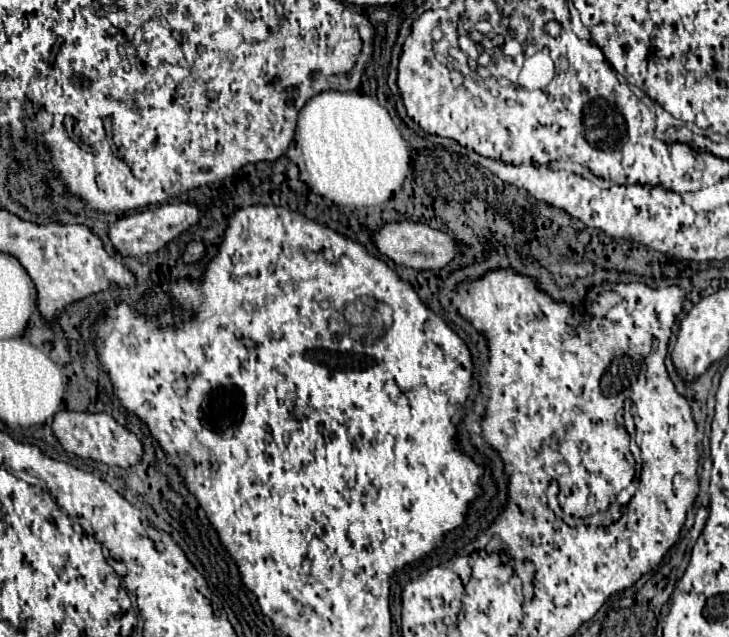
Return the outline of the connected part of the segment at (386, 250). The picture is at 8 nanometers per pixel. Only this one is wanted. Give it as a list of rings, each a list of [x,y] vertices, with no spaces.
[[[414,222],[382,224],[382,228],[378,228],[372,234],[372,242],[378,248],[378,252],[394,260],[394,264],[402,264],[418,270],[440,270],[462,250],[462,246],[458,246],[456,240],[450,238],[446,232],[432,230],[426,224],[414,224]]]

